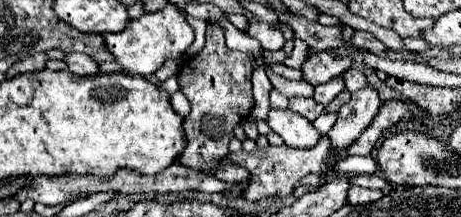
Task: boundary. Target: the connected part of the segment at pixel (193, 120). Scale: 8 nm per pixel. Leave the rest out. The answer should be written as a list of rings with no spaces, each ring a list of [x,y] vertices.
[[[208,25],[204,49],[190,59],[190,67],[184,67],[178,75],[182,93],[192,103],[190,115],[184,119],[186,147],[178,161],[184,167],[198,171],[210,171],[226,157],[228,143],[234,139],[234,129],[250,117],[254,107],[252,97],[252,59],[246,53],[232,51],[224,43],[224,31],[218,25]]]

